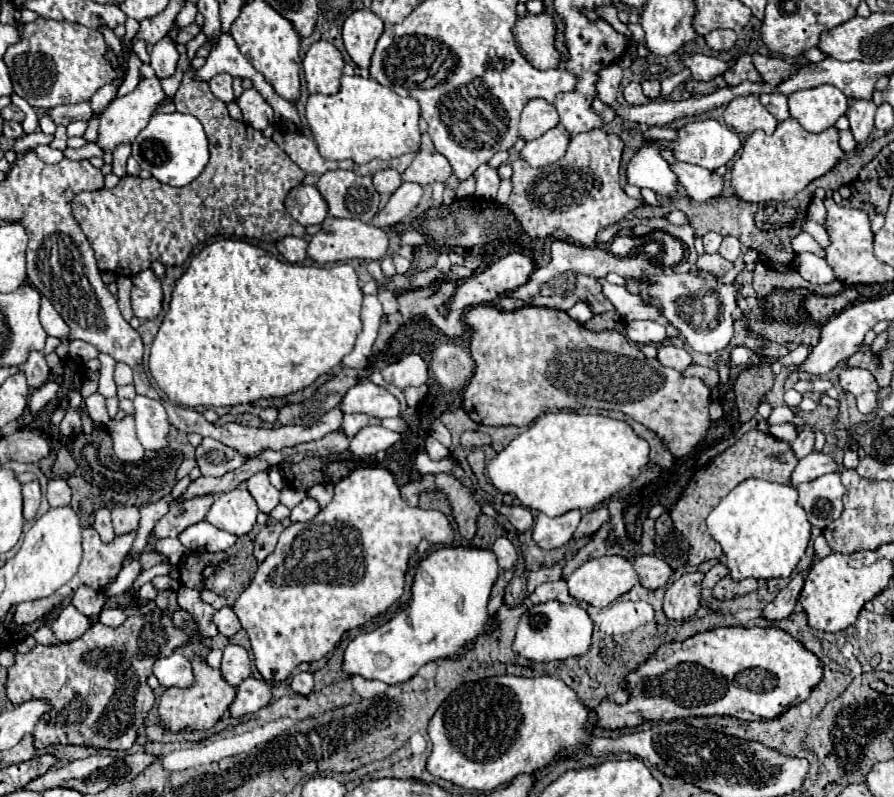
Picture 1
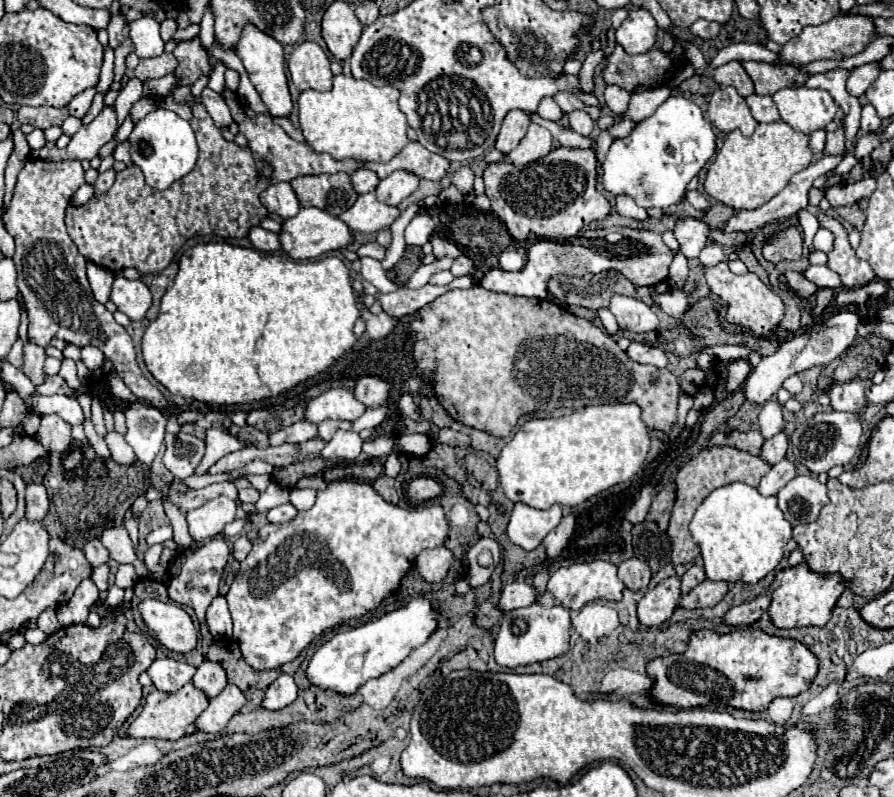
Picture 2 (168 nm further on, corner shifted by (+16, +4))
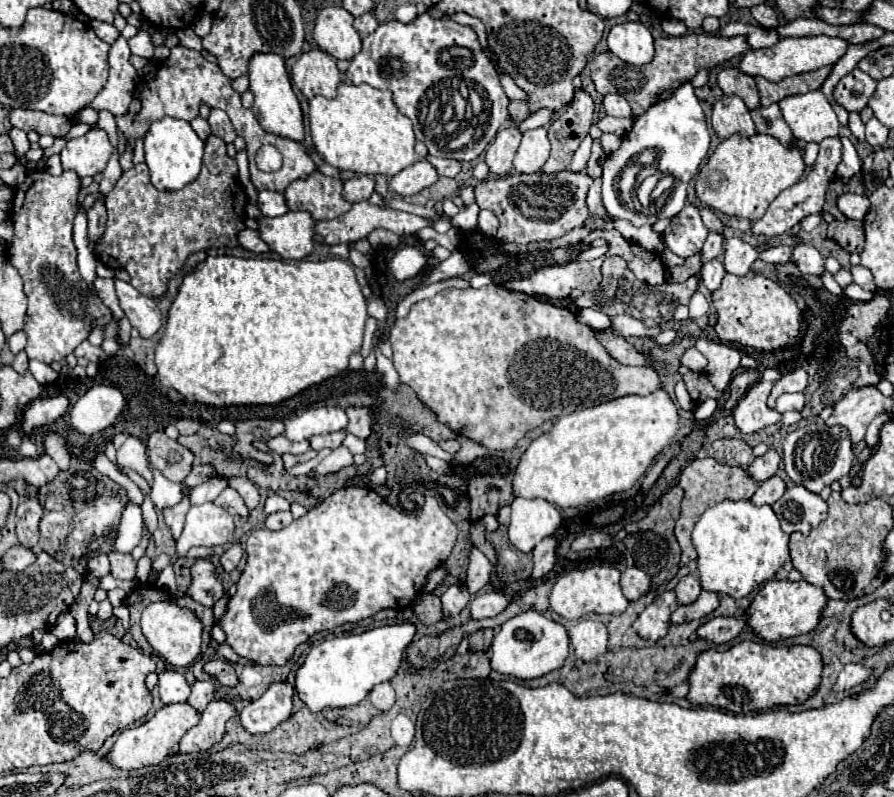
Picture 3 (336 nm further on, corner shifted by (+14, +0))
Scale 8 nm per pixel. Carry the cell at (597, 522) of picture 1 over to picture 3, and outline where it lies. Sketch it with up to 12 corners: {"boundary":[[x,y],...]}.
{"boundary":[[544,538],[534,548],[532,578],[546,576],[556,564],[558,542]]}

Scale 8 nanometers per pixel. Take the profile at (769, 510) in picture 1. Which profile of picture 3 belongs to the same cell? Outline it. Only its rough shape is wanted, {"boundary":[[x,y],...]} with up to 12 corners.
{"boundary":[[722,500],[696,522],[702,588],[744,598],[790,556],[772,506]]}

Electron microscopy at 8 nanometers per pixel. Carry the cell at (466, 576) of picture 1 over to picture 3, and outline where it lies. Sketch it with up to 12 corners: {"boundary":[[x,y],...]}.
{"boundary":[[416,624],[324,640],[296,672],[312,712],[398,672]]}

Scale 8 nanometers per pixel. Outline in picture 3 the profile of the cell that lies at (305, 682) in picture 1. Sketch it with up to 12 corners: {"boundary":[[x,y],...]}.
{"boundary":[[274,682],[240,712],[248,732],[270,732],[292,714],[292,684]]}

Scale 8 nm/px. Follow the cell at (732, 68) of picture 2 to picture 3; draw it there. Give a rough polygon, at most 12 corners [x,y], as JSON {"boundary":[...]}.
{"boundary":[[724,68],[718,86],[740,96],[750,110],[760,106],[754,78],[738,68]]}

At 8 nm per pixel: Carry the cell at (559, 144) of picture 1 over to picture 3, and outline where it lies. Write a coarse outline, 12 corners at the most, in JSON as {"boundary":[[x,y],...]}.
{"boundary":[[546,128],[524,132],[514,170],[540,172],[550,156]]}

